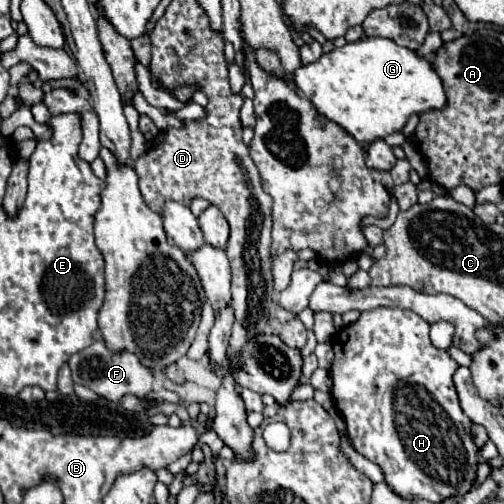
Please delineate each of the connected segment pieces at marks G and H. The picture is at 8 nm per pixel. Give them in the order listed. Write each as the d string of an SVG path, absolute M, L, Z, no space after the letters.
M365 38L349 42L343 48L333 48L317 62L299 66L293 72L293 82L295 90L305 96L321 116L345 128L357 142L373 142L377 138L385 138L391 132L403 130L411 114L421 114L425 110L445 106L443 84L433 72L431 64L425 58L419 58L413 50L397 46L387 38Z
M375 308L361 312L357 322L341 328L337 342L341 352L335 352L331 366L331 394L335 408L343 414L353 448L375 462L383 470L387 486L407 500L425 498L441 502L447 496L469 492L477 472L479 448L471 440L471 420L463 414L451 380L459 364L431 344L429 324L411 310Z

